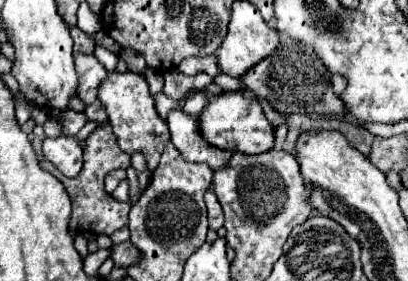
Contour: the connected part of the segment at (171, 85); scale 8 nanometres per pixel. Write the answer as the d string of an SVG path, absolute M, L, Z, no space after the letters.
M169 71L165 75L165 85L163 85L163 93L167 97L171 97L173 101L177 103L183 103L191 93L195 91L201 91L205 87L213 85L213 77L201 73L201 75L195 75L195 77L187 77L187 75L181 75L177 71Z

